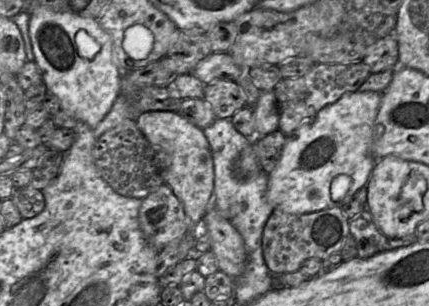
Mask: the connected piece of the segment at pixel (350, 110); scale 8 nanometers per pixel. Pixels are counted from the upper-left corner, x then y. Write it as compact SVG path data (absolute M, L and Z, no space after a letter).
M355 91L344 94L336 102L322 108L311 120L306 120L302 123L291 135L286 136L286 141L283 146L280 158L274 169L268 173L268 189L267 195L269 202L274 206L274 209L280 209L283 212L290 214L303 214L315 211L320 211L332 207L343 207L350 200L354 199L355 193L367 182L370 178L372 170L377 159L372 152L372 142L374 135L374 124L377 112L382 100L382 93L373 91Z

